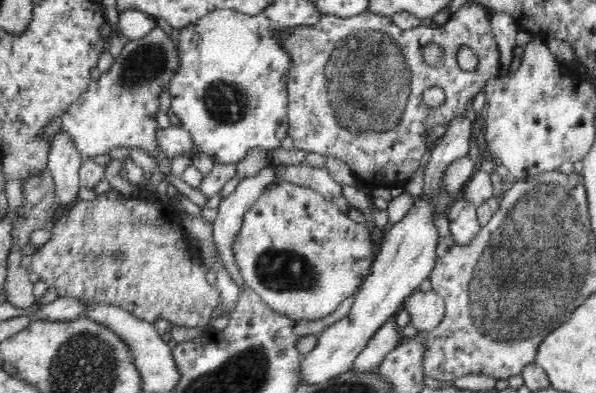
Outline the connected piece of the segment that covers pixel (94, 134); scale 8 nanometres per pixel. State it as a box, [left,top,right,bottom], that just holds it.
[61,26,180,174]

